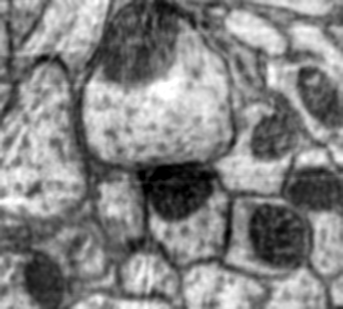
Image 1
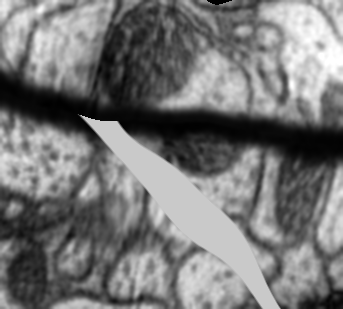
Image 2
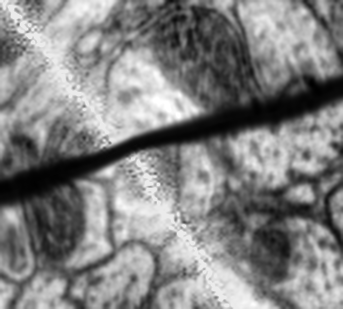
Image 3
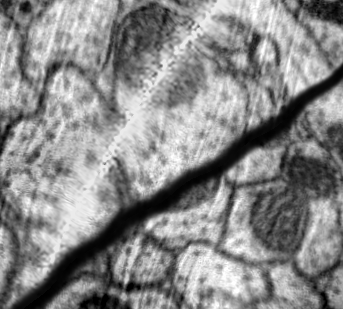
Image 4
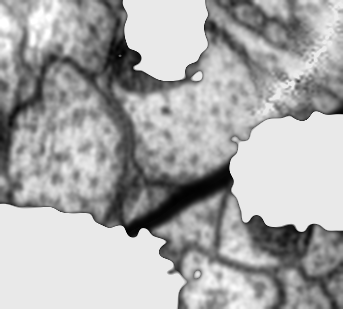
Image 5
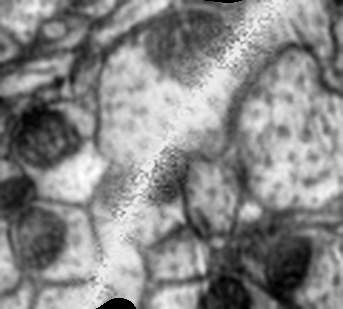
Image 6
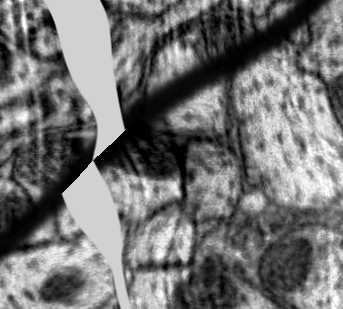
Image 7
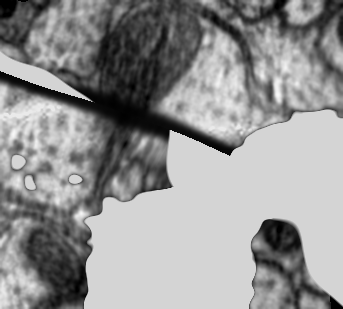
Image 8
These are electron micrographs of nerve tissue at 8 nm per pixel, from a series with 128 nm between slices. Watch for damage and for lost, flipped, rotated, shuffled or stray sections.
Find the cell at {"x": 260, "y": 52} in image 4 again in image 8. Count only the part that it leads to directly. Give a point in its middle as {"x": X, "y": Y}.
{"x": 306, "y": 6}

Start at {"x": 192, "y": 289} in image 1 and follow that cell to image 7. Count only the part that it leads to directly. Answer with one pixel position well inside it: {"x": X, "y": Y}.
{"x": 52, "y": 285}

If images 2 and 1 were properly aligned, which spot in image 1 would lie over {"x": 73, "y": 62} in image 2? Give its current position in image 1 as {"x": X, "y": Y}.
{"x": 77, "y": 35}

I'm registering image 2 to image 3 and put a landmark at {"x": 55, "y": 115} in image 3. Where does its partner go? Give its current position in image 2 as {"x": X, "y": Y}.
{"x": 321, "y": 95}

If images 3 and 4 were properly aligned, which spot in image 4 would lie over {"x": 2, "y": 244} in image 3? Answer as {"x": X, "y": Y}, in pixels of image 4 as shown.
{"x": 326, "y": 246}

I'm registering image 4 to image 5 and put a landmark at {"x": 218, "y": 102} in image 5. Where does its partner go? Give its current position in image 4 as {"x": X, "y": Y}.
{"x": 211, "y": 128}

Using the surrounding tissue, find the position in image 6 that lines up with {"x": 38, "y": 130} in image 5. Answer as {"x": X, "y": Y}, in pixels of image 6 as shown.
{"x": 328, "y": 111}

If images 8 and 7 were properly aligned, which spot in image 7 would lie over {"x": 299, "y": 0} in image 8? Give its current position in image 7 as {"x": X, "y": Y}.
{"x": 42, "y": 26}

